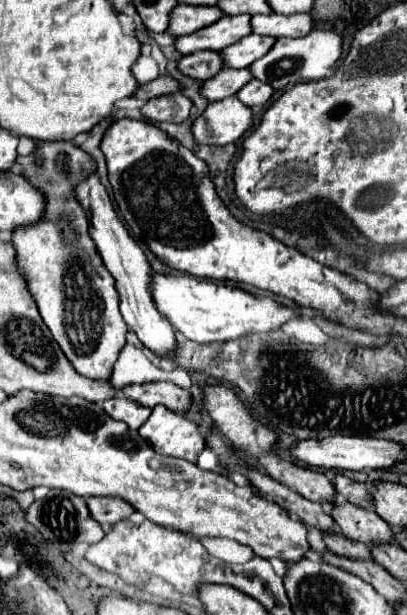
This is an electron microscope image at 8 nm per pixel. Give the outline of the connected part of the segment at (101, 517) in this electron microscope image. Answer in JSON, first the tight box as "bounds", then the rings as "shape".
{"bounds":[87,497,133,525],"shape":[[[89,497],[87,507],[91,517],[101,525],[123,521],[133,513],[131,505],[127,505],[123,499],[117,497]]]}

